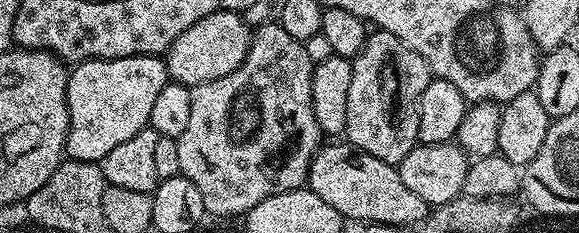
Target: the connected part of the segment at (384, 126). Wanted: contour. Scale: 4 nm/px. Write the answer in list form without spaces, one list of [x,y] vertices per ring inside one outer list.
[[[374,29],[368,35],[363,48],[352,59],[353,71],[351,72],[351,88],[347,92],[347,124],[344,137],[348,145],[354,146],[362,154],[375,156],[375,160],[383,160],[392,166],[398,166],[411,152],[411,148],[418,145],[417,133],[419,132],[419,96],[423,96],[423,88],[431,81],[429,65],[419,52],[411,52],[403,40],[391,36],[391,32]]]

